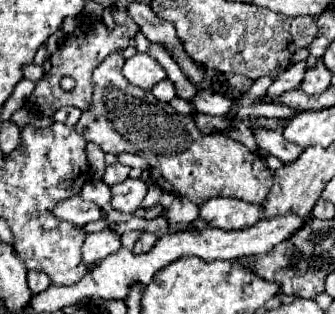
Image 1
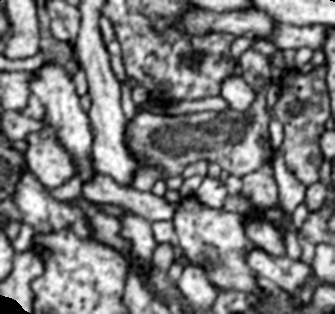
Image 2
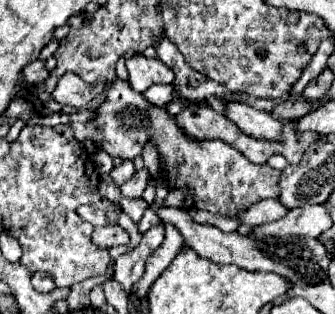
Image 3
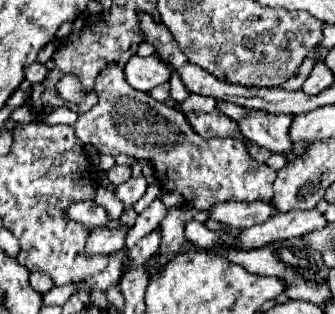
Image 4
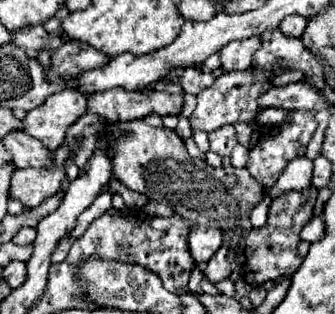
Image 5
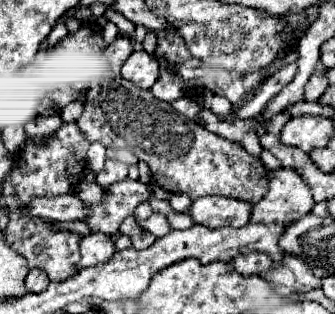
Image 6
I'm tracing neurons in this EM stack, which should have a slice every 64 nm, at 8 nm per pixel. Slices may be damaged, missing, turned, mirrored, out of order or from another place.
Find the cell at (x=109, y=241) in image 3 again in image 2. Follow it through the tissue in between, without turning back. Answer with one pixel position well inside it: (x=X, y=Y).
(x=194, y=287)

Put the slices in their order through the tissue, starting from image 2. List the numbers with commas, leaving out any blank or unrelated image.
2, 5, 6, 1, 4, 3

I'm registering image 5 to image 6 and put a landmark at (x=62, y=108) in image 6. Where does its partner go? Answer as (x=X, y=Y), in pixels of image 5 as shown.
(x=276, y=199)

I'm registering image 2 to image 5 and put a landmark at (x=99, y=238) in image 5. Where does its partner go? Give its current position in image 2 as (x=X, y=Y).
(x=133, y=56)

